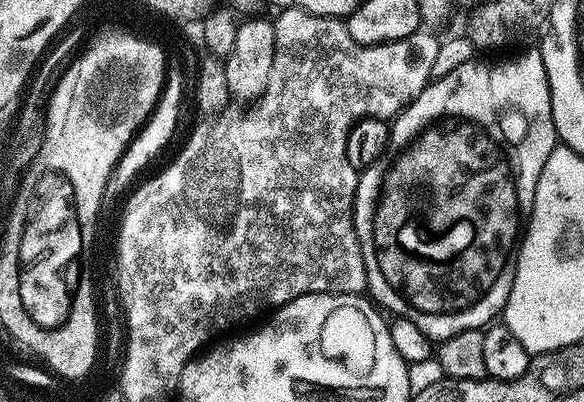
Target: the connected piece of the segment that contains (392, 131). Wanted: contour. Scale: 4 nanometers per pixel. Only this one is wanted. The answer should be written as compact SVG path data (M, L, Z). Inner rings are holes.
M523 49L523 54L515 58L506 58L503 62L494 62L490 66L490 98L486 95L486 86L478 82L474 86L474 78L469 69L463 68L456 72L448 72L448 76L435 78L429 86L420 92L415 102L403 109L402 113L393 119L389 127L389 138L386 142L385 153L381 154L372 165L367 166L358 175L358 191L354 197L354 227L360 240L360 248L364 256L366 269L366 285L371 299L383 311L391 310L391 315L407 318L420 328L431 340L441 340L456 336L456 332L465 330L482 330L495 321L494 318L506 309L508 292L512 288L512 280L518 267L518 247L528 221L528 182L525 174L536 176L544 172L546 158L552 156L555 146L560 139L552 132L552 104L550 103L550 85L544 68L541 49ZM378 202L374 210L374 219L366 215L362 206L370 206Z

